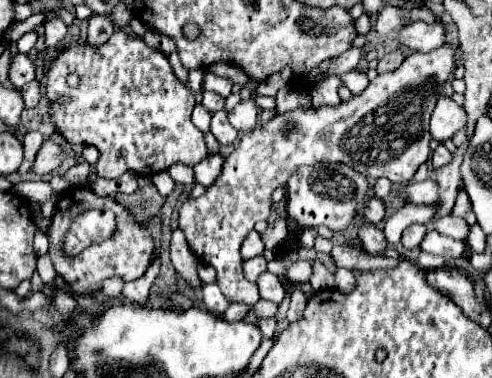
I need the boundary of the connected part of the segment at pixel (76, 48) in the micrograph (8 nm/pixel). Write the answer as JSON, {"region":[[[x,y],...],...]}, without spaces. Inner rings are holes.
{"region":[[[117,28],[113,36],[99,48],[91,48],[85,40],[77,40],[65,46],[49,64],[45,94],[49,100],[49,116],[57,128],[57,134],[69,144],[91,144],[101,152],[95,164],[95,174],[101,178],[119,178],[125,172],[153,176],[173,164],[195,166],[209,154],[205,148],[203,132],[191,122],[191,112],[195,108],[193,92],[183,82],[179,82],[167,56],[161,50],[147,46],[143,38],[121,28]],[[69,74],[79,76],[79,84],[75,88],[67,86]],[[61,94],[69,96],[67,106],[57,104],[57,96]]]}

